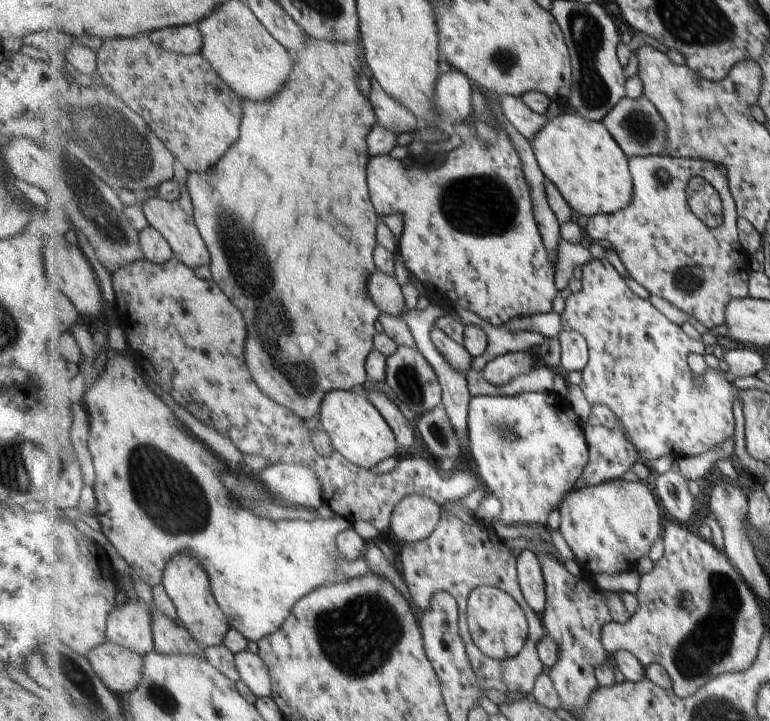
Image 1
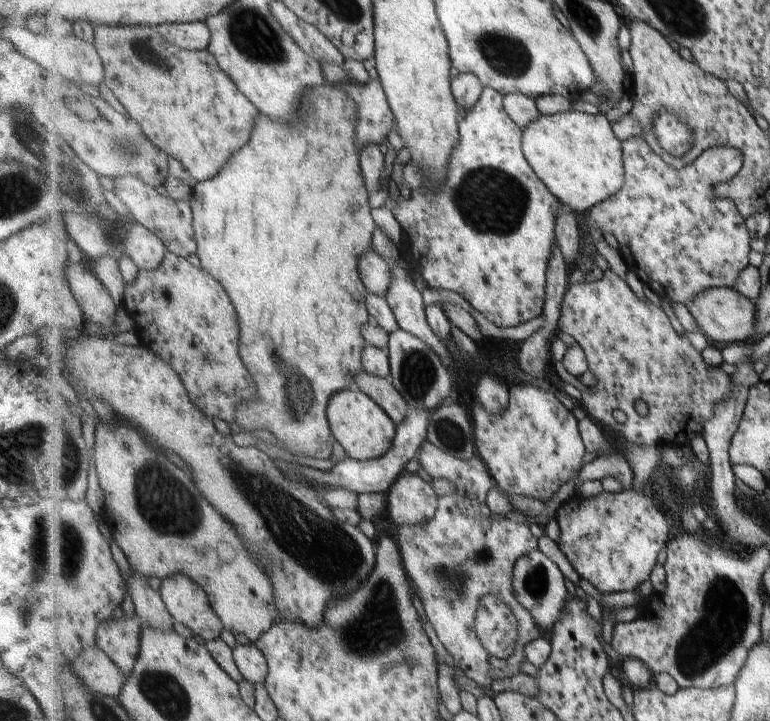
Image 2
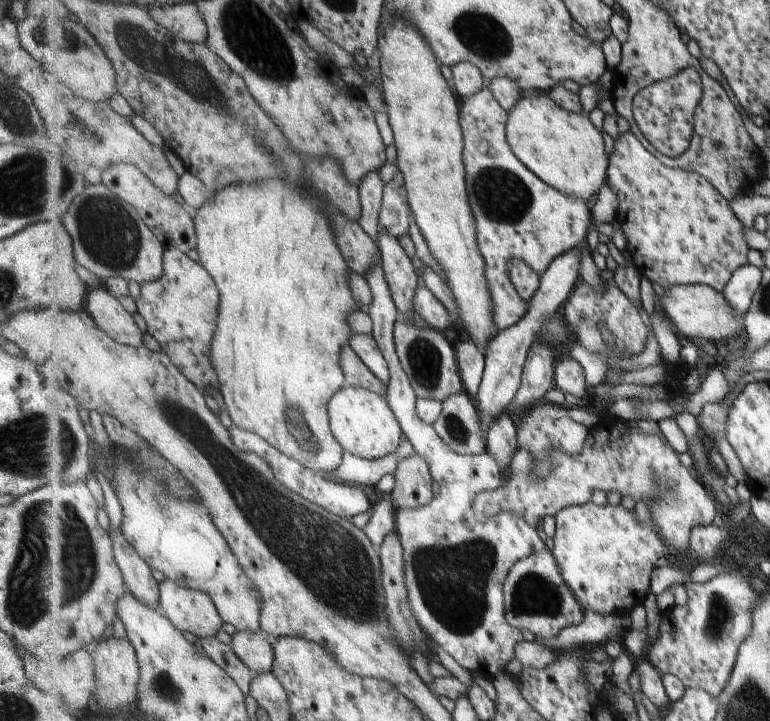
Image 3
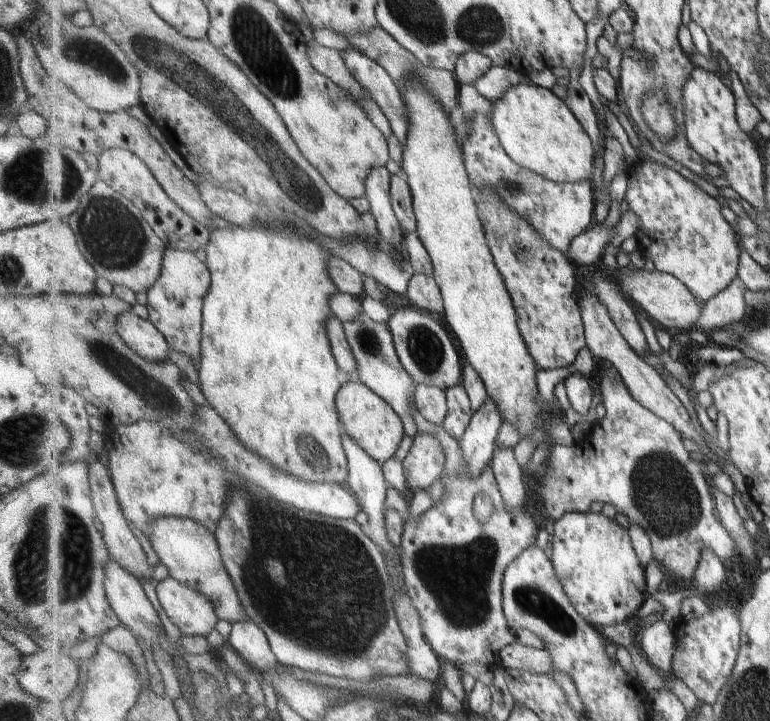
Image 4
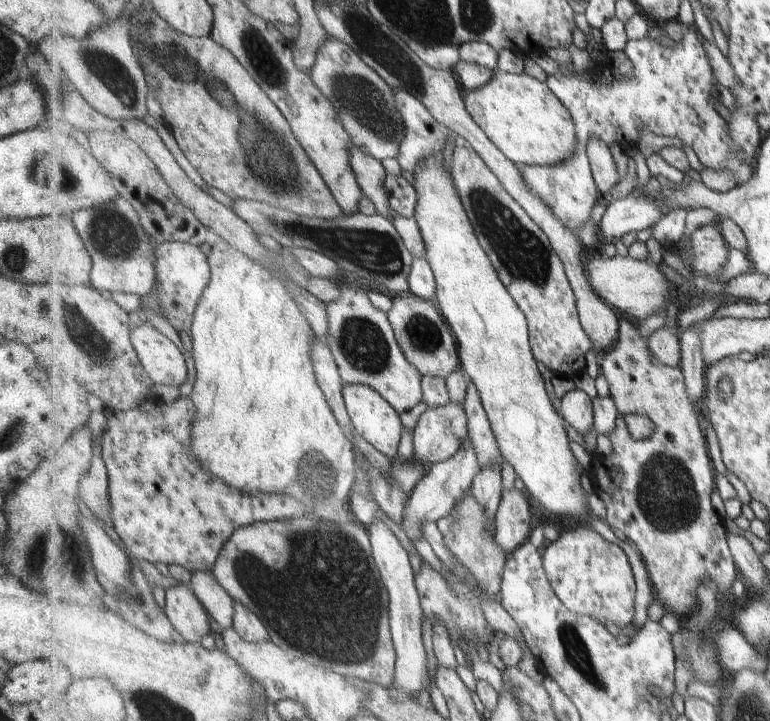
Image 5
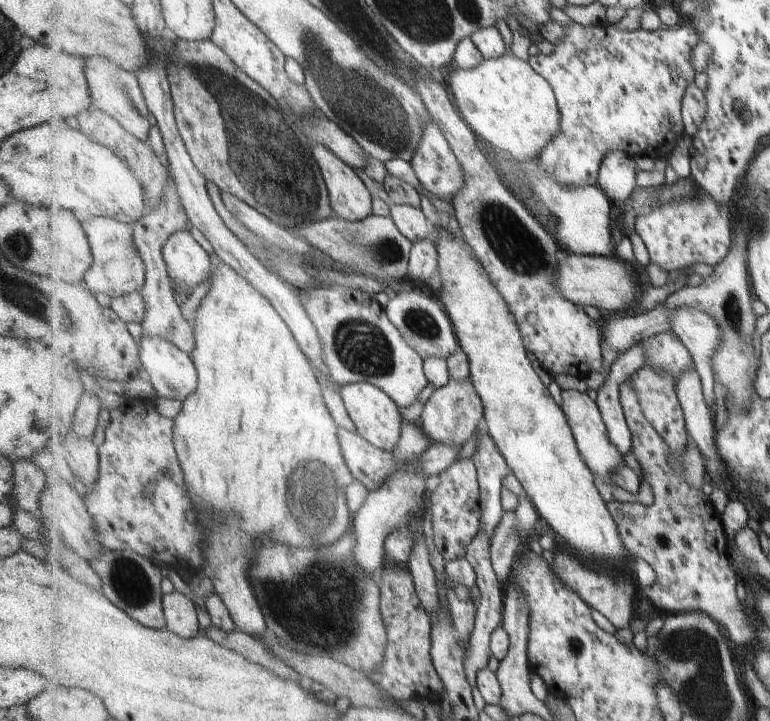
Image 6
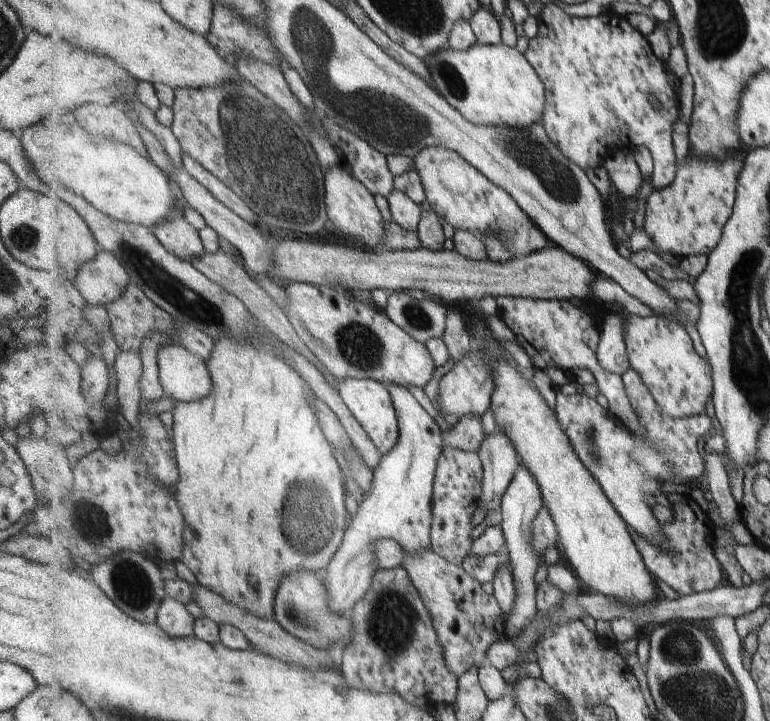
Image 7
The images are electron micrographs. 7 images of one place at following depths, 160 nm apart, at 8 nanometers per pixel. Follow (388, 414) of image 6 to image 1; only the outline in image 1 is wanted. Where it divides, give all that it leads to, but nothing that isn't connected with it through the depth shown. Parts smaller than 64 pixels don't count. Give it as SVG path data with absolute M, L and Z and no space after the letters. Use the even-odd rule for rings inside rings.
M329 391L322 402L319 417L320 428L330 437L333 448L345 455L353 464L369 469L383 462L385 458L397 457L400 444L395 431L363 391Z

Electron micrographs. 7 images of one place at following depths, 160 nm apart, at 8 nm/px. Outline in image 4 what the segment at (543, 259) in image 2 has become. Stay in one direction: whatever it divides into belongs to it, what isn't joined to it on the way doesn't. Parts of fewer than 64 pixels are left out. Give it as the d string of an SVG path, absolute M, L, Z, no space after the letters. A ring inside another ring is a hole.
M468 84L460 85L459 100L460 116L468 123L468 131L462 138L462 150L473 186L483 187L488 185L495 189L494 191L502 197L505 204L514 209L515 213L520 212L523 217L530 221L531 226L534 226L542 238L548 241L549 246L567 254L572 242L596 223L594 216L596 213L596 198L592 181L558 183L517 164L507 154L498 132L495 130L492 121L492 111L494 110L492 100L481 94L481 91L475 85Z

